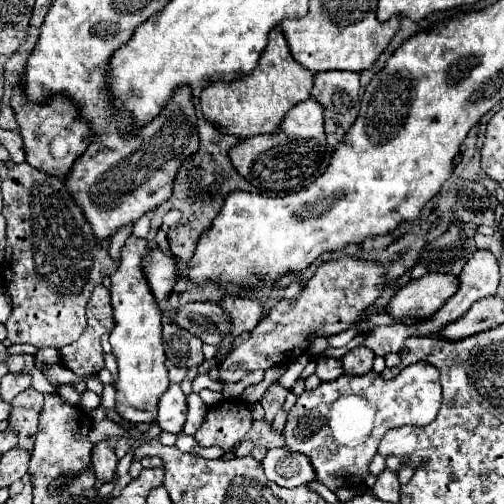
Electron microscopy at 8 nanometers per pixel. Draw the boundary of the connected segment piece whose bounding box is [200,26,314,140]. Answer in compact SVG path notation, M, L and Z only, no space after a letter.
M276 26L270 32L268 46L260 56L258 66L248 76L242 76L238 80L210 82L200 94L200 104L210 124L226 128L228 134L244 140L250 136L276 132L284 114L294 104L310 98L312 82L314 82L314 74L292 58L282 28Z

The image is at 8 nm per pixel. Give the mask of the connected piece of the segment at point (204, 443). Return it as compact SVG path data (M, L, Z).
M242 398L222 400L220 404L208 408L208 414L194 438L202 448L218 446L224 452L230 452L230 448L246 436L252 422L254 418L248 402Z

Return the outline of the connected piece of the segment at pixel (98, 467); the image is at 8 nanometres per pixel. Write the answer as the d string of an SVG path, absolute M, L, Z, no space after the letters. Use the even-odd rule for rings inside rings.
M100 440L92 446L92 468L98 478L110 482L114 478L116 464L118 464L118 458L108 440Z

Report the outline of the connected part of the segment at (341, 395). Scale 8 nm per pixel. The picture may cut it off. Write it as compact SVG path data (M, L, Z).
M420 362L414 366L406 366L406 370L402 370L394 380L382 380L382 376L376 372L368 372L362 376L342 374L334 382L320 382L316 390L304 390L304 394L298 396L298 402L290 410L284 428L286 448L308 456L316 470L318 480L332 492L338 488L348 488L350 484L362 484L364 478L370 474L368 464L378 450L382 434L390 428L404 424L414 424L414 426L430 424L438 414L440 402L442 402L442 388L440 388L438 370L434 370L434 366L430 364Z

